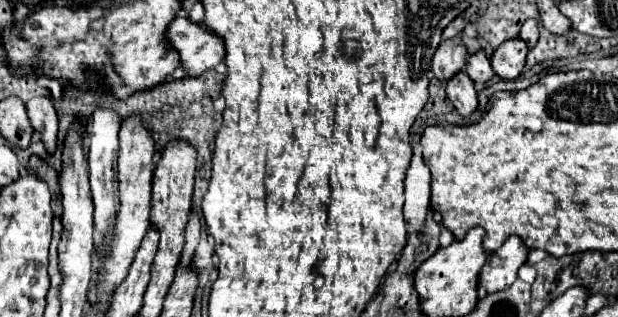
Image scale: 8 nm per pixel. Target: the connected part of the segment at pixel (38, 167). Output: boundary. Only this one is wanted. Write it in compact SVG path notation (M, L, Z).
M36 155L30 157L30 169L32 173L36 173L42 181L48 183L50 187L50 193L52 193L52 205L54 205L54 217L60 217L62 215L62 205L60 205L60 199L62 199L62 193L60 193L60 185L58 185L58 175L54 173L54 169L50 169L42 159L38 159Z

